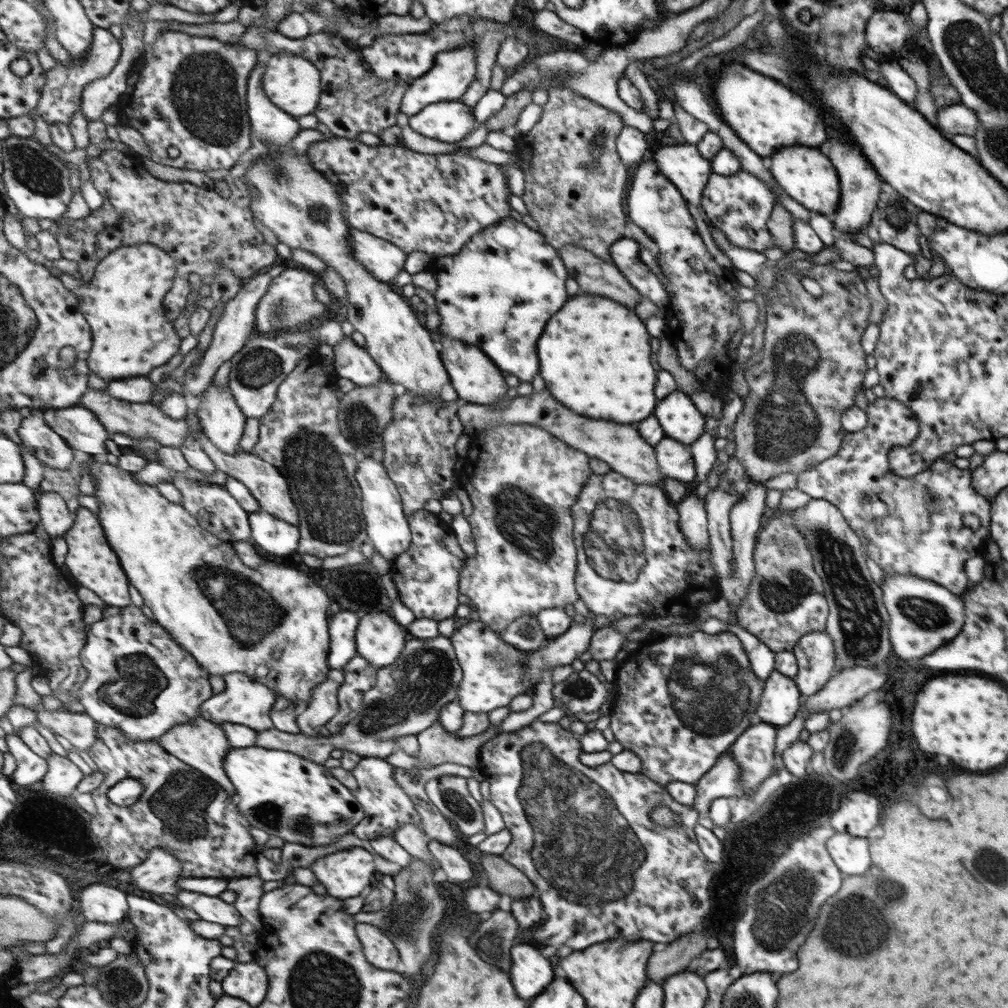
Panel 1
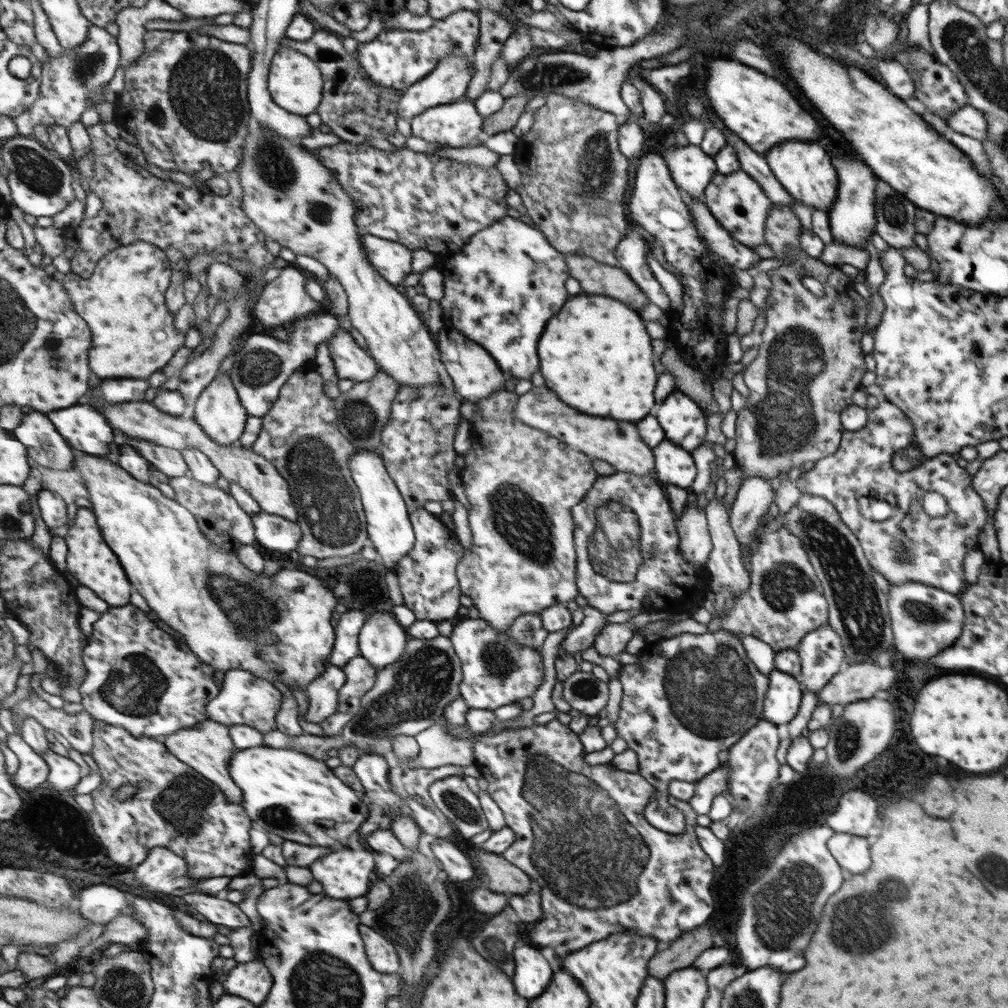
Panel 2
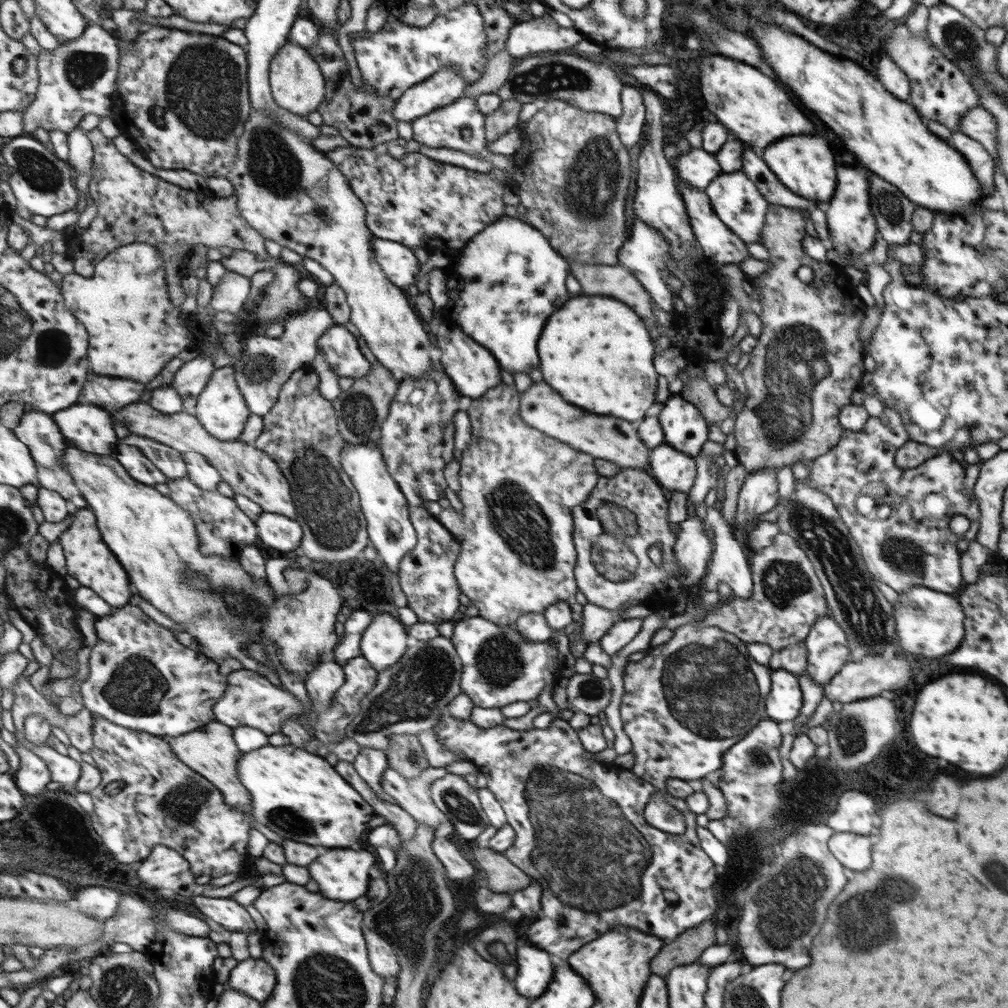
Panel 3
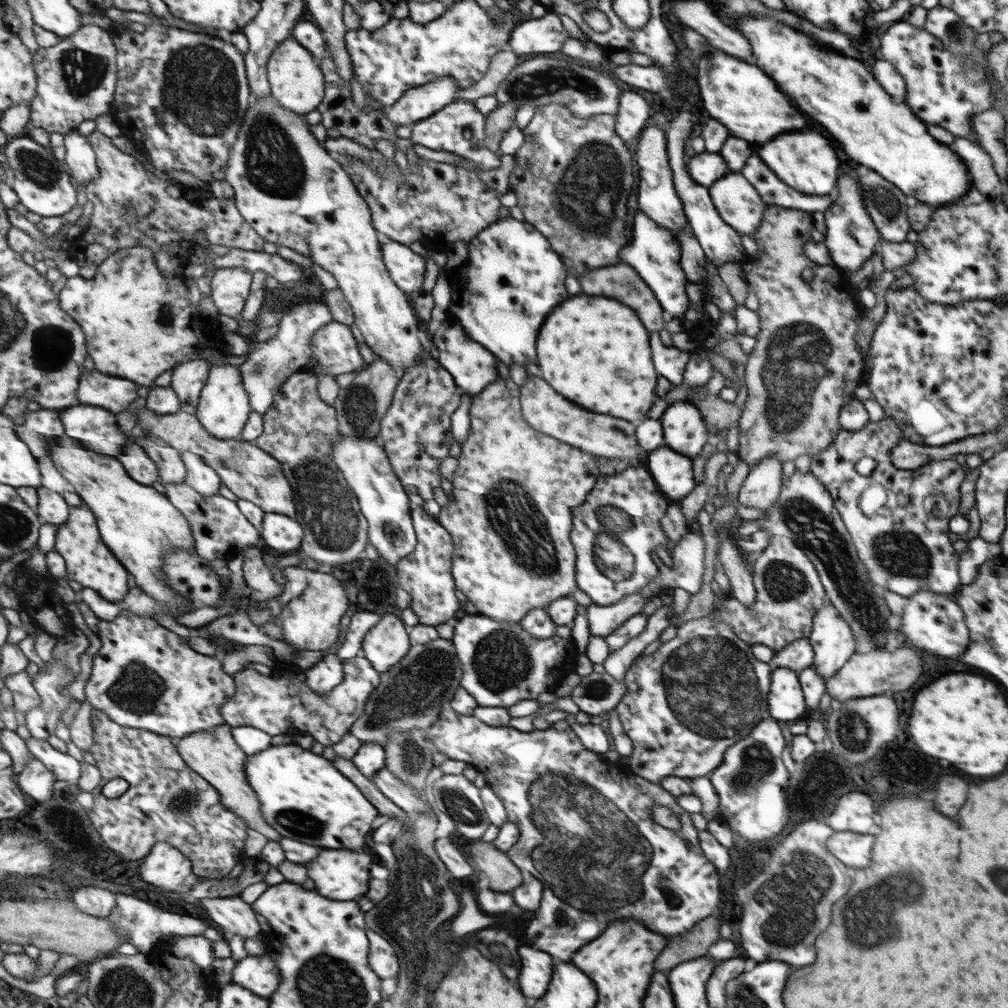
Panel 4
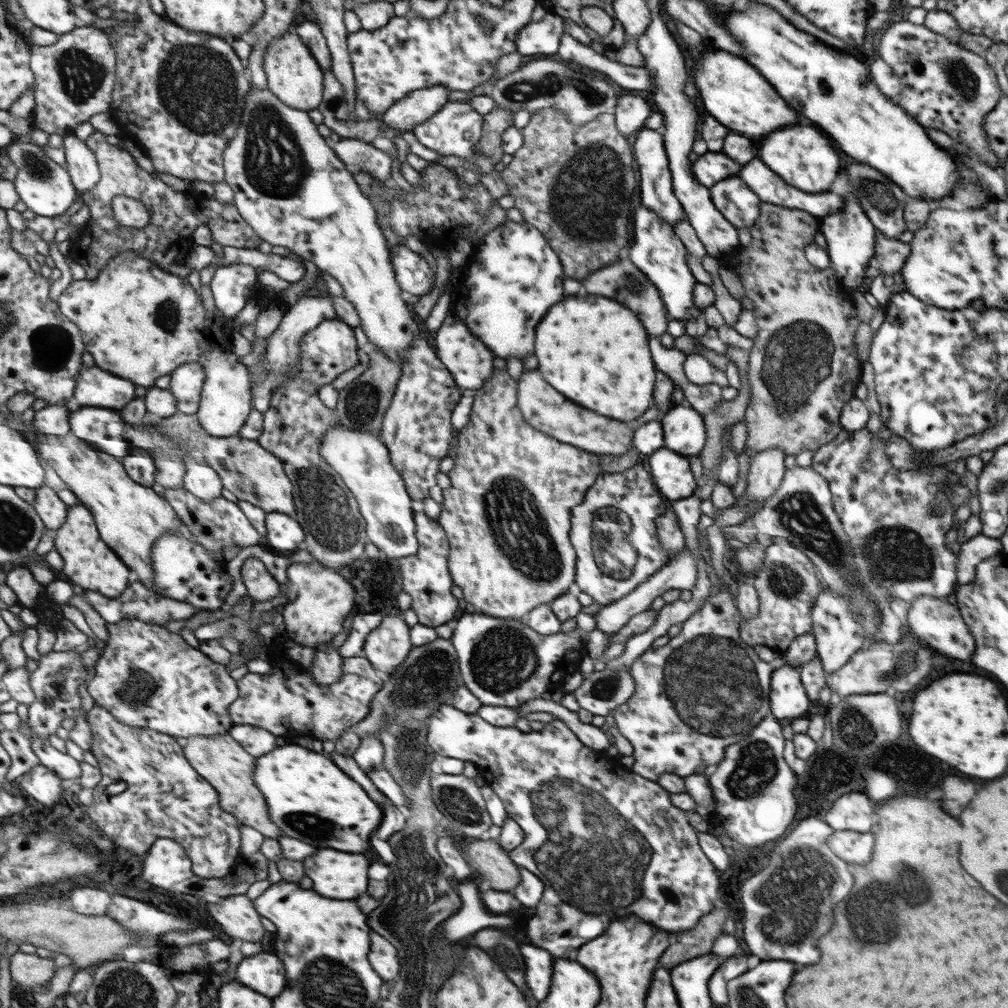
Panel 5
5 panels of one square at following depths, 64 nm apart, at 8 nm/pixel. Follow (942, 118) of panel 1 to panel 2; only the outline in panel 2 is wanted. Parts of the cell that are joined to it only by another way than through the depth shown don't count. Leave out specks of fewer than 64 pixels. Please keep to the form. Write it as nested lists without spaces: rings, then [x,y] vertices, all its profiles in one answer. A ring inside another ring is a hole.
[[[970,104],[962,106],[958,111],[952,112],[947,120],[944,120],[947,128],[975,138],[977,140],[986,140],[985,132],[987,130],[987,121],[984,114],[977,109],[974,109]]]

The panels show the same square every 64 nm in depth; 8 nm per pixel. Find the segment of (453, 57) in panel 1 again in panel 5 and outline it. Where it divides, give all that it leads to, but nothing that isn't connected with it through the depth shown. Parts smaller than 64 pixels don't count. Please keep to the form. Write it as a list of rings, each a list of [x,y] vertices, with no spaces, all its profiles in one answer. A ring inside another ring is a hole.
[[[438,84],[410,92],[381,116],[382,122],[397,131],[413,131],[448,102],[447,91],[448,88]]]

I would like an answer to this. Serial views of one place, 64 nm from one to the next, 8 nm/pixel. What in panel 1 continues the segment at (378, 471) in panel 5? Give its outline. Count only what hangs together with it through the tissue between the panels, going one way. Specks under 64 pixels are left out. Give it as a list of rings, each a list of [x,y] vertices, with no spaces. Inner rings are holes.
[[[359,457],[359,470],[356,476],[361,492],[362,515],[366,521],[366,535],[374,552],[378,553],[387,563],[398,558],[413,542],[413,533],[407,526],[407,518],[403,516],[402,497],[394,482],[386,473],[385,466],[371,457]]]

